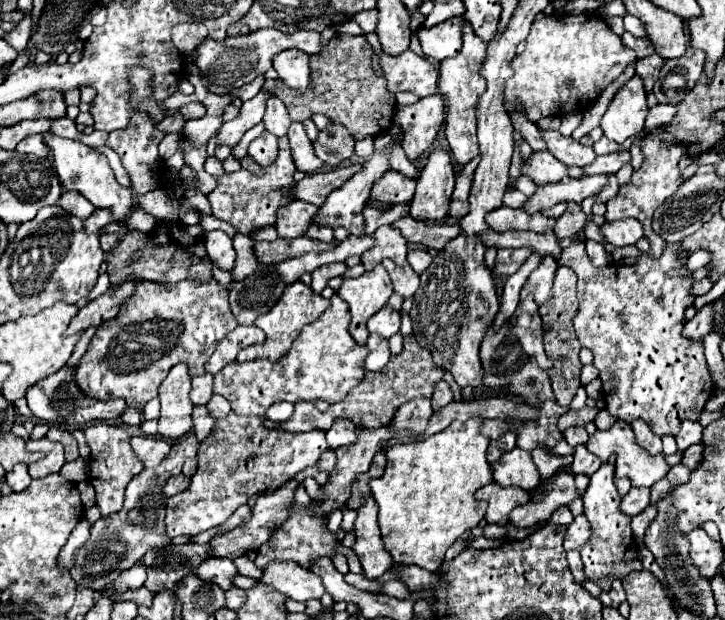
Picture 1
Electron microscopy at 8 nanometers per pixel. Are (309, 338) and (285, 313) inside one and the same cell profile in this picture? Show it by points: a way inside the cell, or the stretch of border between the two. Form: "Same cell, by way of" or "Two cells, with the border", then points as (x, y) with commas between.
Two cells, with the border (287, 355), (289, 350), (292, 350), (293, 342), (296, 342), (304, 327), (316, 322), (317, 318), (320, 318), (323, 313)

